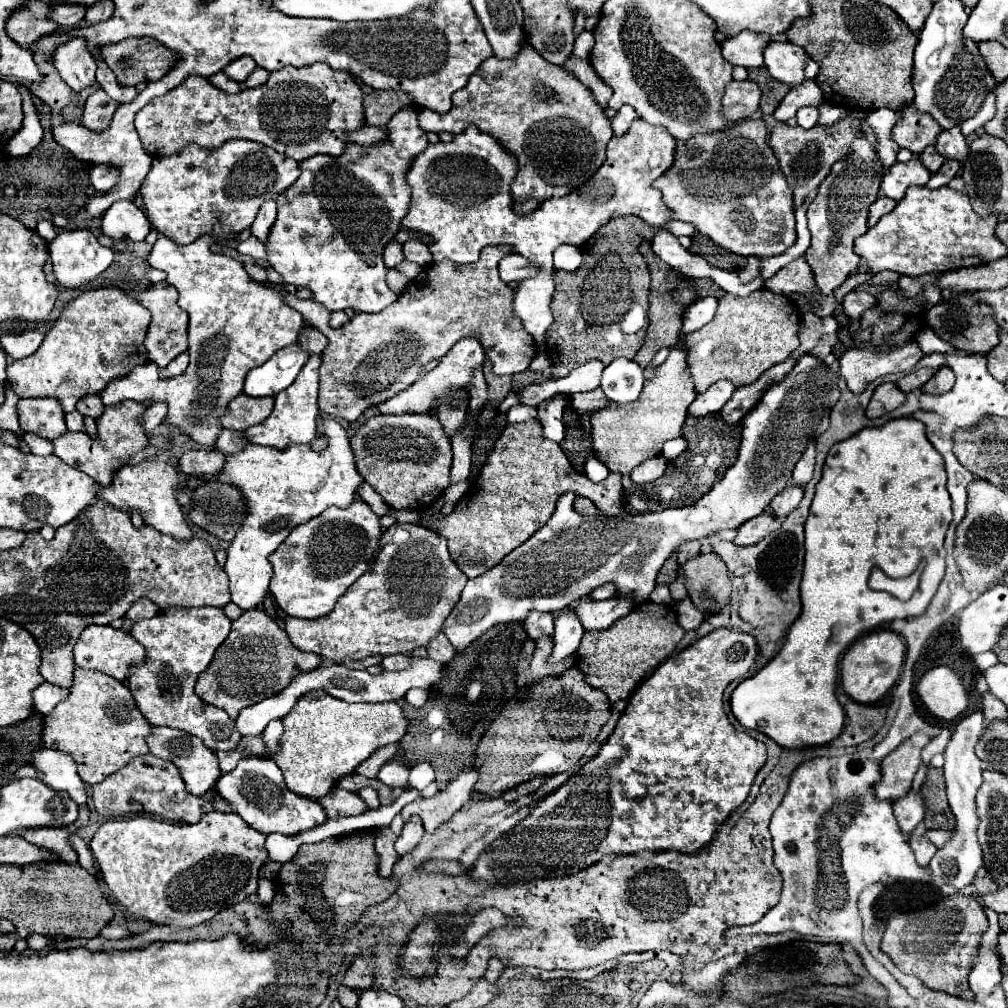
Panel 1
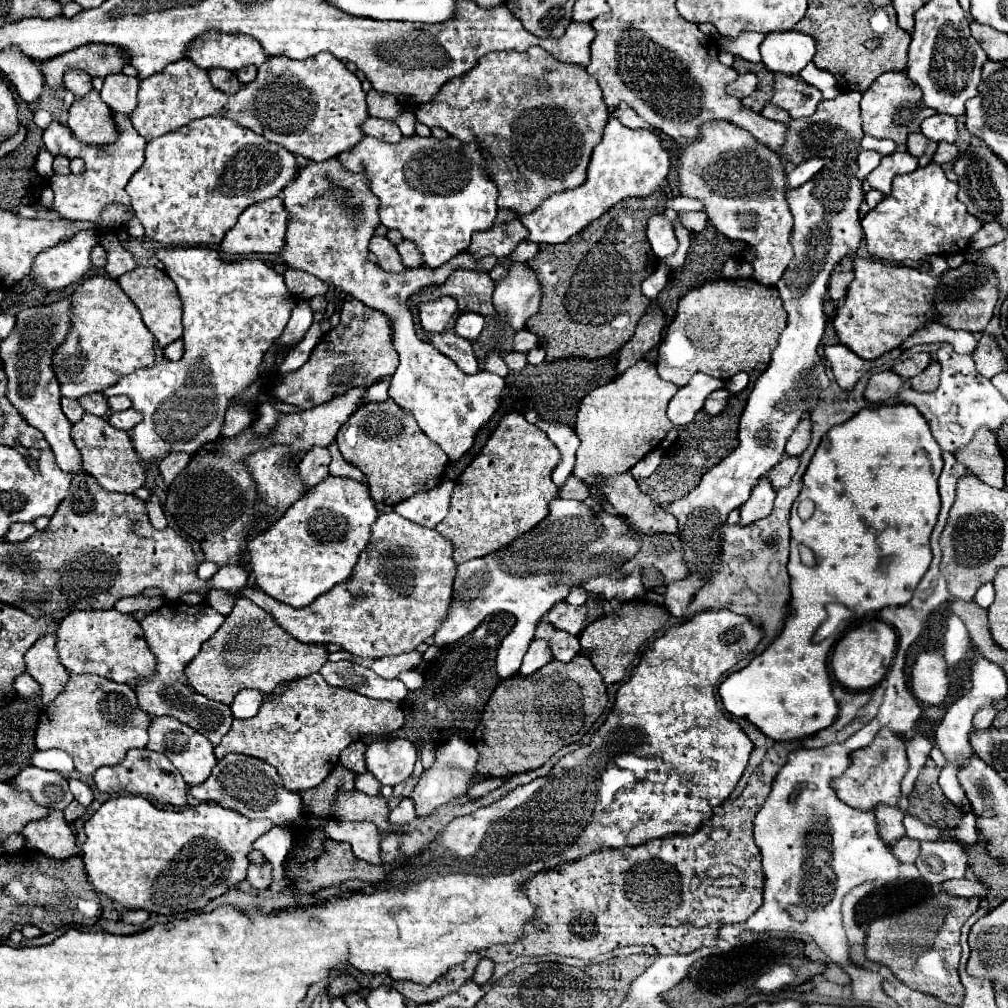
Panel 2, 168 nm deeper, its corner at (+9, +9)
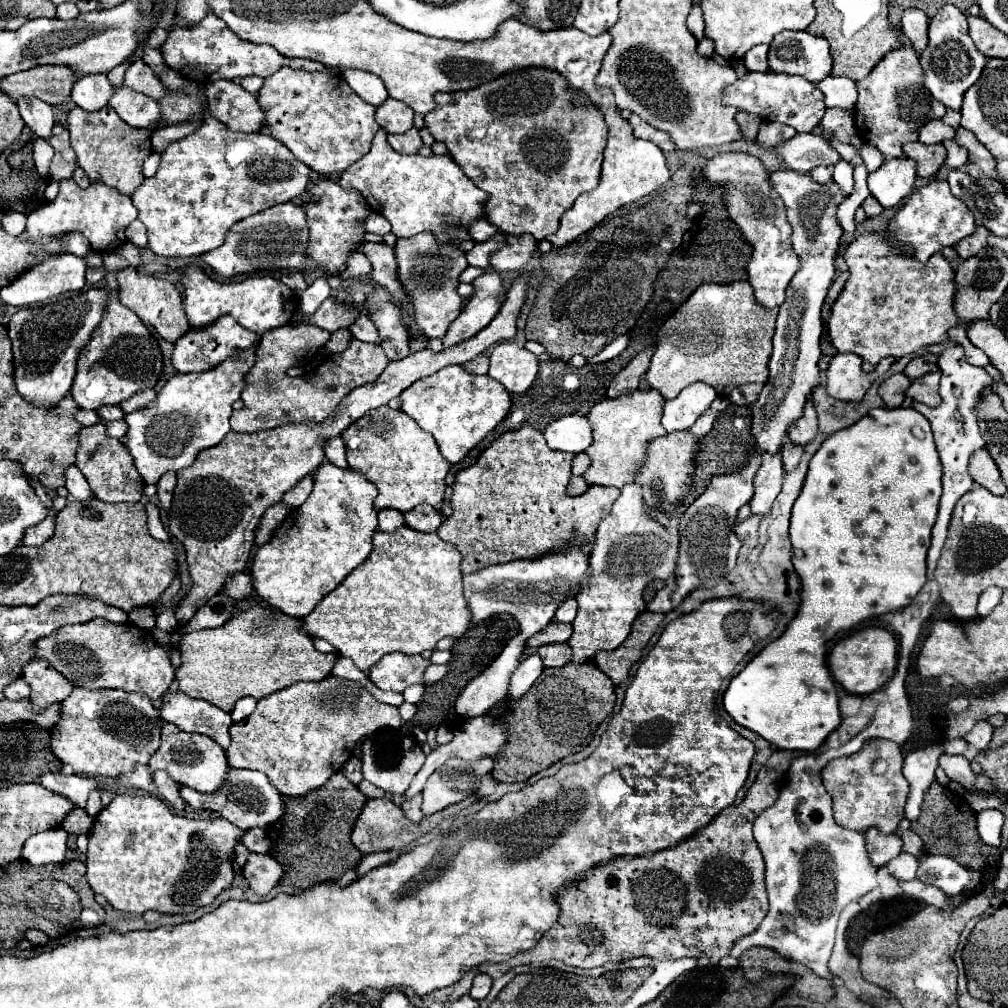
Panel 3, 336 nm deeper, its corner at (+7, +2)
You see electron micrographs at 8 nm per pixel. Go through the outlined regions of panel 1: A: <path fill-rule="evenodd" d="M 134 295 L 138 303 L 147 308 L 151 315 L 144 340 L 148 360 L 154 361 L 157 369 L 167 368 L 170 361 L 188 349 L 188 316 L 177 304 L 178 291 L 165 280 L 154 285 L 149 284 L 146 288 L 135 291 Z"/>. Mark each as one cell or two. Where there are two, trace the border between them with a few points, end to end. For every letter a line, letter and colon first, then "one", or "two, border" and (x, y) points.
A: one

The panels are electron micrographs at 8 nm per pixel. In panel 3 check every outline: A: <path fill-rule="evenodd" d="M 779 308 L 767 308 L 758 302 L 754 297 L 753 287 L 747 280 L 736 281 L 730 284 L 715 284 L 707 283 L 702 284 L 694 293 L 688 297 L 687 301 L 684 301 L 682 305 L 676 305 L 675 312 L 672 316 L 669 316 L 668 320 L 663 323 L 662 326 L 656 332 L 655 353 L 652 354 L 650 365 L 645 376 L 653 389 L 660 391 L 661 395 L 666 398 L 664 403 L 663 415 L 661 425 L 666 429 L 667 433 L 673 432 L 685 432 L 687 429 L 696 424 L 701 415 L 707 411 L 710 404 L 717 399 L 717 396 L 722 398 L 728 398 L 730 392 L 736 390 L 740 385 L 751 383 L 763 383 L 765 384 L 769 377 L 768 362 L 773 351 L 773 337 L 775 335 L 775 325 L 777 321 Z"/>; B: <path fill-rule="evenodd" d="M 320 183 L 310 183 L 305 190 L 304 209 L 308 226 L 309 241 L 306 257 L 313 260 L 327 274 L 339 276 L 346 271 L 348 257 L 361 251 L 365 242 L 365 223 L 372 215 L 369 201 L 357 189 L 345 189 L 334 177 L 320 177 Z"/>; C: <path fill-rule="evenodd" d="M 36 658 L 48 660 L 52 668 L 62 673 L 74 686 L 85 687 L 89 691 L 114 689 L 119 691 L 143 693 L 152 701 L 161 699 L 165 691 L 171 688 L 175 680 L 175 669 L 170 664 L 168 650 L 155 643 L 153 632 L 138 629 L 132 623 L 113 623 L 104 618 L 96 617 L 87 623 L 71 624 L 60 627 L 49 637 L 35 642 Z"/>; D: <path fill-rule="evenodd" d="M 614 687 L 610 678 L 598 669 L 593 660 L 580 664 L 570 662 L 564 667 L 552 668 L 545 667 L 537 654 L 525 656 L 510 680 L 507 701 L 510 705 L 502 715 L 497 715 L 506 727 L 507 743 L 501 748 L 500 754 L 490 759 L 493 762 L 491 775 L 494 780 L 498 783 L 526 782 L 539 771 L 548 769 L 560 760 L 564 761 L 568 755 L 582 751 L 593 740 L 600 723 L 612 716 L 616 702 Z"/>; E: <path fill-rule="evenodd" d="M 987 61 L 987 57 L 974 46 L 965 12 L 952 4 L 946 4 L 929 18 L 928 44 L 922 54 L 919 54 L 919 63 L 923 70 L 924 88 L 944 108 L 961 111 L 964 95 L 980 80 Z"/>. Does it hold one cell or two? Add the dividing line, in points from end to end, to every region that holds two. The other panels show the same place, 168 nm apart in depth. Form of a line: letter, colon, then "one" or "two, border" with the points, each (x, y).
A: two, border (717, 395), (709, 384), (697, 381), (689, 384), (676, 396), (667, 400)
B: one
C: one
D: two, border (545, 668), (520, 696), (508, 699)
E: one

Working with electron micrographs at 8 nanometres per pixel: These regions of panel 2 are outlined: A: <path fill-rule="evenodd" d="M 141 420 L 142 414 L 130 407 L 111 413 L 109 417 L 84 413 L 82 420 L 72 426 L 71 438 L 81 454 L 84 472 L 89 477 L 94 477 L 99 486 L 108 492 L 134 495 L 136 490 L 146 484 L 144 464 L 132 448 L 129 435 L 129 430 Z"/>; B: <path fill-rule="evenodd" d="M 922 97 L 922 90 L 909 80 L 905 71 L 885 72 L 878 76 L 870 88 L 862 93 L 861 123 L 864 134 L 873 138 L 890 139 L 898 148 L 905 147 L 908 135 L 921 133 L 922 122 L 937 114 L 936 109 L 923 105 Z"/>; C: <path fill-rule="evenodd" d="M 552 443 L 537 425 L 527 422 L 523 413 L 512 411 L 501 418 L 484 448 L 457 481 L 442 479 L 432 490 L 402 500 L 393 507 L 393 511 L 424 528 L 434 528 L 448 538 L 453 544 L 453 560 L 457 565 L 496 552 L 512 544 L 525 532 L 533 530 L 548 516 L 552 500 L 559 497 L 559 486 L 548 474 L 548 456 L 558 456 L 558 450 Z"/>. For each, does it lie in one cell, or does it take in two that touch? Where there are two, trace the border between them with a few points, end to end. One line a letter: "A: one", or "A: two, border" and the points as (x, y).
A: two, border (107, 417), (107, 421), (114, 427), (128, 432)
B: one
C: two, border (455, 481), (448, 500), (447, 513), (435, 526), (436, 528)

